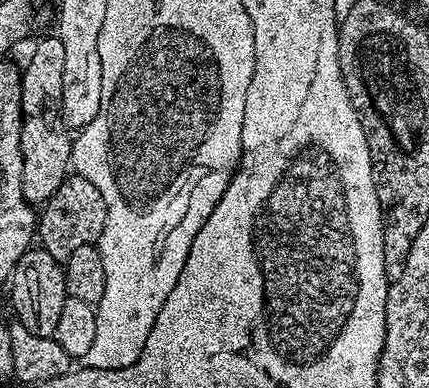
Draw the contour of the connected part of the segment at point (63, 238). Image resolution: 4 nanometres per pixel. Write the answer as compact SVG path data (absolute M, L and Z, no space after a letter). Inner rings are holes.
M70 173L66 175L62 180L62 184L53 188L52 194L54 194L54 196L47 201L46 208L43 209L42 215L40 211L40 218L36 223L36 235L37 238L42 238L41 246L50 256L53 257L53 259L65 261L65 259L72 253L72 249L80 249L80 245L88 245L89 243L97 244L98 240L101 239L102 230L106 228L106 206L104 205L104 197L100 197L100 189L96 189L96 185L92 185L92 181L88 181L84 176L77 173Z

